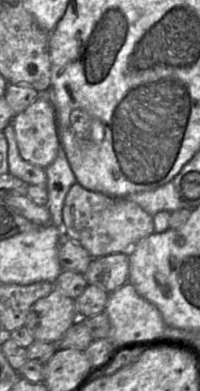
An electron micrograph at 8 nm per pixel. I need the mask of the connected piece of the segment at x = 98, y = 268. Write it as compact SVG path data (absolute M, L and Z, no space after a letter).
M128 252L93 258L83 275L88 284L96 285L112 293L129 280Z

